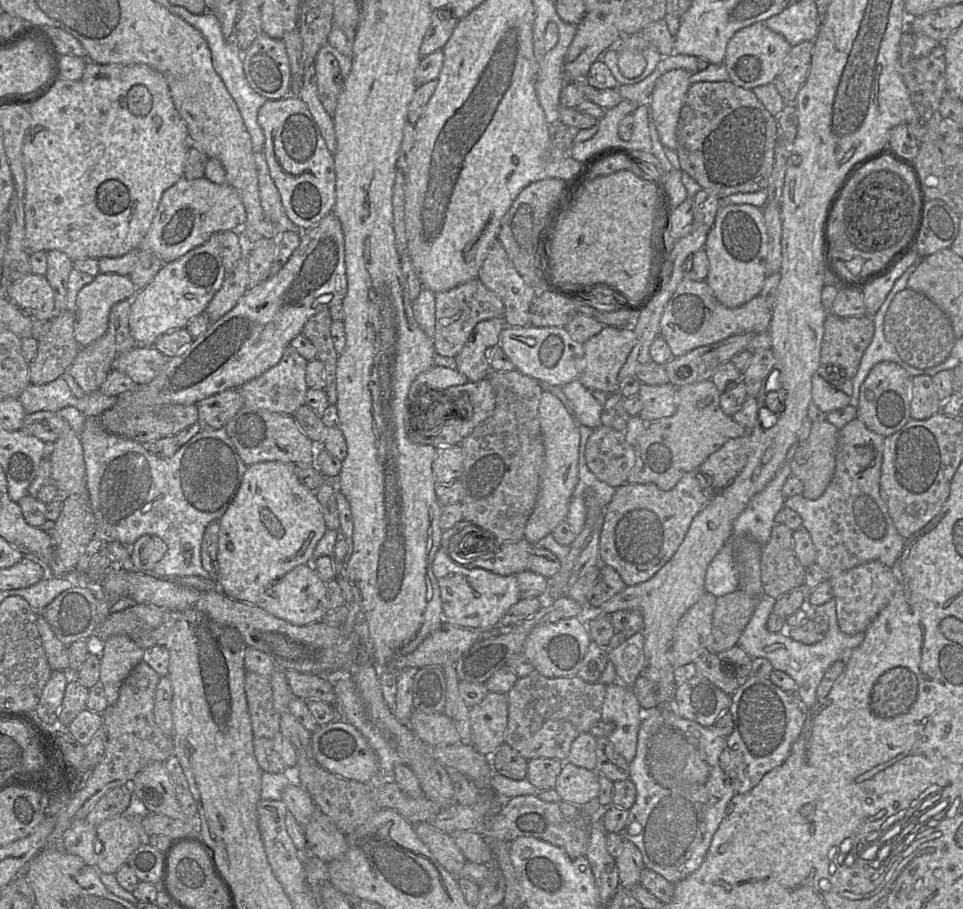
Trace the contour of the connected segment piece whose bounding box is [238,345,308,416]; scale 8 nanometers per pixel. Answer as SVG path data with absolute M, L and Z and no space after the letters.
M289 345L275 366L238 388L244 406L293 416L298 408L305 404L308 391L305 379L307 363L308 361Z

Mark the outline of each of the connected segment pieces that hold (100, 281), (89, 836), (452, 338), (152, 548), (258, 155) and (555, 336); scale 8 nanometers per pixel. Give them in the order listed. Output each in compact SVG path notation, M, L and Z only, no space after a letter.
M99 272L94 276L92 282L79 291L76 299L74 337L79 346L87 346L103 336L108 329L111 308L122 300L132 300L137 292L129 275Z
M85 819L75 820L64 832L61 848L80 857L87 865L96 867L98 855L94 852L96 827Z
M479 278L471 279L448 291L435 293L435 334L433 345L436 353L456 357L480 321L502 318L504 305L500 298L486 288Z
M143 535L130 547L132 568L138 572L152 572L155 564L164 556L166 544L157 536Z
M254 152L254 160L258 175L260 203L265 218L271 221L280 232L294 231L301 234L309 229L300 229L287 217L279 192L270 176L269 168L263 152Z
M505 326L499 334L499 346L515 369L541 384L563 386L578 380L583 371L584 345L573 340L565 327Z

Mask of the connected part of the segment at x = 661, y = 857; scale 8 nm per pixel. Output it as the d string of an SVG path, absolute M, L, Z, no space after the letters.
M673 705L644 709L643 712L637 752L630 763L629 779L636 786L636 800L629 809L626 825L620 833L624 840L632 842L640 850L646 868L674 884L701 866L726 807L736 794L719 764L727 737L715 725L704 727L680 717Z

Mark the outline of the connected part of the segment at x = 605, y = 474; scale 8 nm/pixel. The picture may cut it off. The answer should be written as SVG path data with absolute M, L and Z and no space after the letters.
M603 424L592 430L584 455L586 464L595 477L613 488L627 483L628 474L635 464L635 447L627 443L625 432Z

